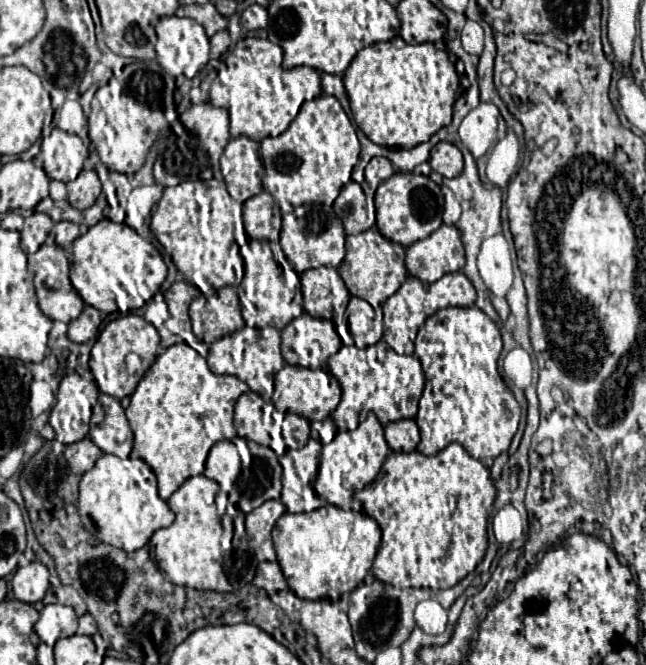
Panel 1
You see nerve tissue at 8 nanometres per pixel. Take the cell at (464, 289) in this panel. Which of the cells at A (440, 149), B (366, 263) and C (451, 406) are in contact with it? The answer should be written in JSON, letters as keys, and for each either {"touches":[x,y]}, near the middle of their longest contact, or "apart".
{"A":"apart","B":{"touches":[393,293]},"C":{"touches":[431,315]}}

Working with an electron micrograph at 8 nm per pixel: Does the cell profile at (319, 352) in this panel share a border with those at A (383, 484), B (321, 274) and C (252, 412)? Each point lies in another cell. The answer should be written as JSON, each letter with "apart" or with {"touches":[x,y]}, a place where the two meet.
{"A":"apart","B":{"touches":[324,318]},"C":"apart"}

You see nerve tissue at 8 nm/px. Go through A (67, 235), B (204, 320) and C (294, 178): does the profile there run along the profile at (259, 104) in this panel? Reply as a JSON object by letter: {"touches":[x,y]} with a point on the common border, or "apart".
{"A":"apart","B":"apart","C":{"touches":[292,119]}}

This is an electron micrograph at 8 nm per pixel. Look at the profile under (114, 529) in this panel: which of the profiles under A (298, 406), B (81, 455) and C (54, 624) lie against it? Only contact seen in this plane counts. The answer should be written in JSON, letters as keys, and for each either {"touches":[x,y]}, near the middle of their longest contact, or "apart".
{"A":"apart","B":{"touches":[93,464]},"C":"apart"}

